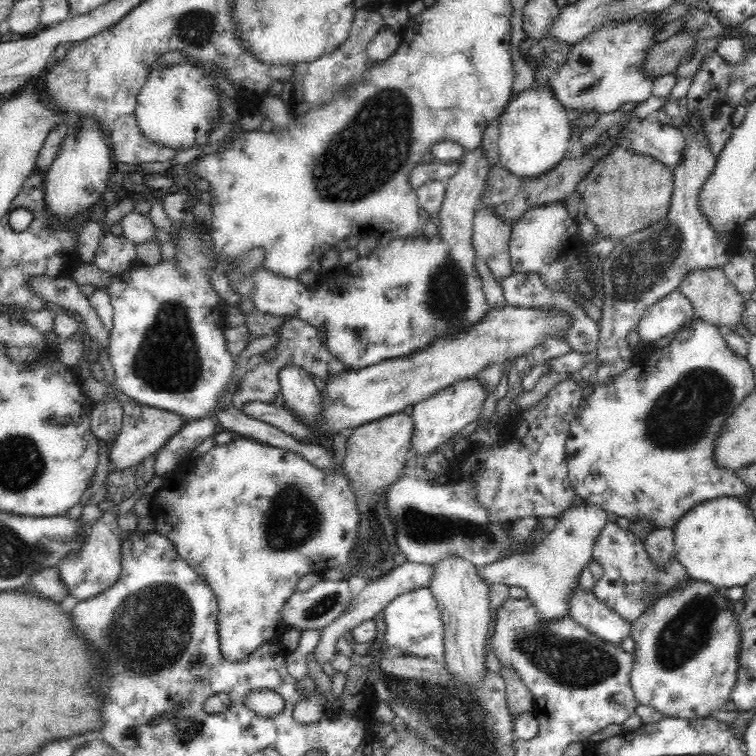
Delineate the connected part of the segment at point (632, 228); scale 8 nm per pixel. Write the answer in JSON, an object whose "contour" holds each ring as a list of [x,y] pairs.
{"contour":[[[616,147],[612,152],[602,156],[591,167],[583,181],[582,198],[586,204],[586,217],[594,224],[596,236],[610,238],[619,242],[648,226],[667,218],[673,188],[672,170],[650,156],[644,156],[624,147]]]}

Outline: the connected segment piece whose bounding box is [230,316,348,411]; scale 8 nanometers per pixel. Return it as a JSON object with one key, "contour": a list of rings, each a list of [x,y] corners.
{"contour":[[[288,316],[278,326],[276,330],[277,342],[266,352],[263,352],[263,361],[253,370],[245,374],[238,391],[234,392],[230,408],[241,410],[246,402],[260,401],[263,403],[282,404],[281,384],[279,372],[287,366],[294,365],[308,373],[308,376],[318,376],[327,381],[333,379],[344,371],[348,370],[347,365],[339,358],[336,358],[331,350],[325,345],[325,340],[318,335],[318,327],[308,324],[304,320],[297,319],[294,316]]]}

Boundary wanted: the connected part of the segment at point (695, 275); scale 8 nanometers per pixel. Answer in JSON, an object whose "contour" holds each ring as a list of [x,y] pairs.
{"contour":[[[723,267],[695,270],[681,280],[679,290],[692,303],[694,318],[711,322],[721,329],[731,328],[741,323],[746,299],[743,298],[743,294],[740,294],[740,291],[736,290],[736,287],[726,278]]]}

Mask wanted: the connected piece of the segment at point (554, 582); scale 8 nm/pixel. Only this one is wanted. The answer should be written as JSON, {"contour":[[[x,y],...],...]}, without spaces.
{"contour":[[[584,502],[583,505],[565,510],[559,517],[554,530],[547,534],[540,548],[522,556],[507,556],[478,567],[478,577],[489,587],[493,584],[520,586],[527,592],[527,597],[534,603],[537,613],[544,620],[556,620],[568,615],[568,598],[572,596],[572,586],[580,578],[582,568],[592,559],[593,543],[596,534],[607,523],[606,513],[596,505]]]}

